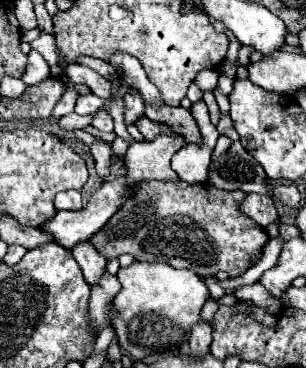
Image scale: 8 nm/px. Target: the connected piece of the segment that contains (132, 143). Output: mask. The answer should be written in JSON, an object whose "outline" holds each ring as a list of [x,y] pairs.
{"outline":[[[118,100],[112,108],[110,108],[110,114],[114,116],[114,132],[116,132],[116,136],[122,136],[126,142],[128,142],[128,152],[126,152],[126,156],[124,156],[124,164],[122,164],[122,168],[124,168],[124,180],[126,182],[144,182],[144,180],[178,180],[178,176],[174,176],[174,170],[170,168],[170,160],[172,160],[172,156],[182,148],[182,146],[186,146],[188,144],[188,140],[184,140],[184,136],[180,134],[180,132],[176,132],[174,130],[174,134],[170,136],[170,134],[160,134],[160,138],[154,138],[152,142],[148,142],[148,140],[144,140],[144,142],[136,142],[130,134],[128,134],[128,130],[126,130],[126,124],[122,122],[122,100]]]}

